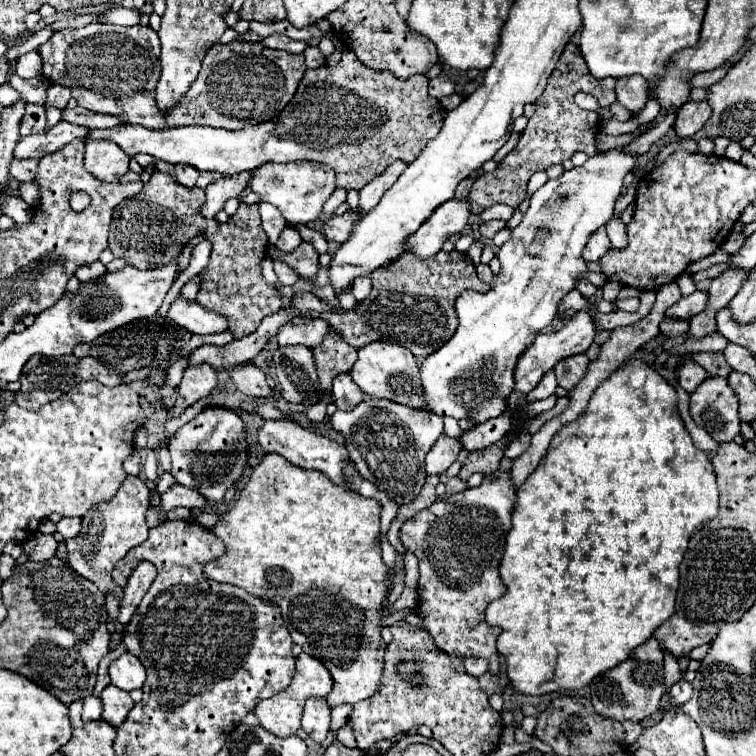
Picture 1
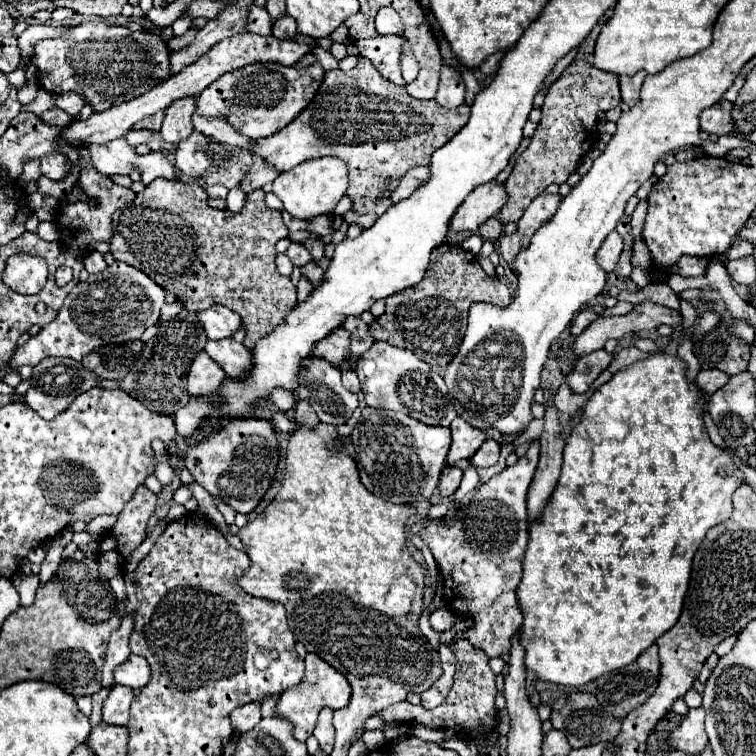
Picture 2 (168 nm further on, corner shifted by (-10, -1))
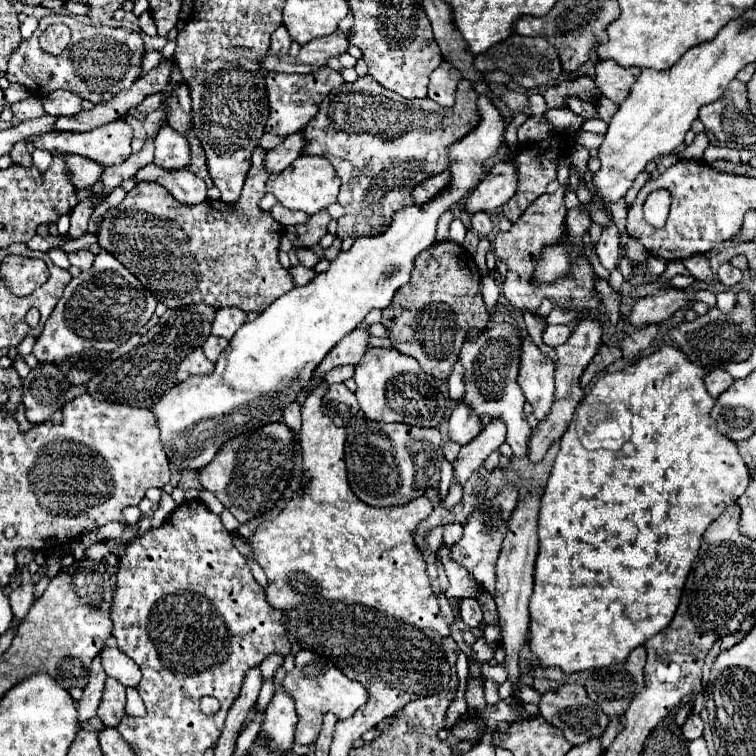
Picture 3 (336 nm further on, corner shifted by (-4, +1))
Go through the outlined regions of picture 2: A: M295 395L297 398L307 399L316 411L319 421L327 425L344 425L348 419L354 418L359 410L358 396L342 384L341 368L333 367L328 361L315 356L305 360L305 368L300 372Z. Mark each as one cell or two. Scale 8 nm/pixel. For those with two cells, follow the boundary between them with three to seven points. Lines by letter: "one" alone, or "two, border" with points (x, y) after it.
A: one

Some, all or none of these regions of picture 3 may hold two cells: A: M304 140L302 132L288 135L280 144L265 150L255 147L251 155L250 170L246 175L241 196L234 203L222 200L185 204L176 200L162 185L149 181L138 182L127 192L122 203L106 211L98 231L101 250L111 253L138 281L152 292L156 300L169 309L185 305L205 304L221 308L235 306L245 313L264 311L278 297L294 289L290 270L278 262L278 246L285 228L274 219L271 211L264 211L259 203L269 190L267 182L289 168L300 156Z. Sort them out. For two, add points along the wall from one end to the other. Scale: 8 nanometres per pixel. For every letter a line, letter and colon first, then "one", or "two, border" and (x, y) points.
A: two, border (266, 150), (262, 157), (262, 167), (271, 177)

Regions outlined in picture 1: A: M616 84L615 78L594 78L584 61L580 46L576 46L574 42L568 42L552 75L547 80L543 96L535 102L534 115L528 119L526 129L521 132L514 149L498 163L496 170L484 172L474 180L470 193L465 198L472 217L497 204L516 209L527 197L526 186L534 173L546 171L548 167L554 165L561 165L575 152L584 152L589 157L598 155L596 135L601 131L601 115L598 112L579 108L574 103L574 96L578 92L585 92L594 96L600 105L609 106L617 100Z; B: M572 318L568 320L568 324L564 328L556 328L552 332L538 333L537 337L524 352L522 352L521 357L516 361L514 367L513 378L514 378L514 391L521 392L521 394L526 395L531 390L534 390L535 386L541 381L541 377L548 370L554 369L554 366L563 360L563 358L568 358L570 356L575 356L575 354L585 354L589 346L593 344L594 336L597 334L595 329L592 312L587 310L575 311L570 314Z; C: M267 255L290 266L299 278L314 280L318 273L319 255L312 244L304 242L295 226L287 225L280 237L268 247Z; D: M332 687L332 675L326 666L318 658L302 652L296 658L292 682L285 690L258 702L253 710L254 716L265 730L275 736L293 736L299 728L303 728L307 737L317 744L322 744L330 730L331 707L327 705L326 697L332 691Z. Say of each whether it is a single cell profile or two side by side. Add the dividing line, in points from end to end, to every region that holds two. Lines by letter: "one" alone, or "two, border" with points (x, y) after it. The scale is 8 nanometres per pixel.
A: one
B: one
C: two, border (302, 240), (293, 250), (288, 252), (284, 252), (274, 245)
D: two, border (325, 698), (323, 696), (310, 696), (304, 701), (300, 718), (301, 727)

